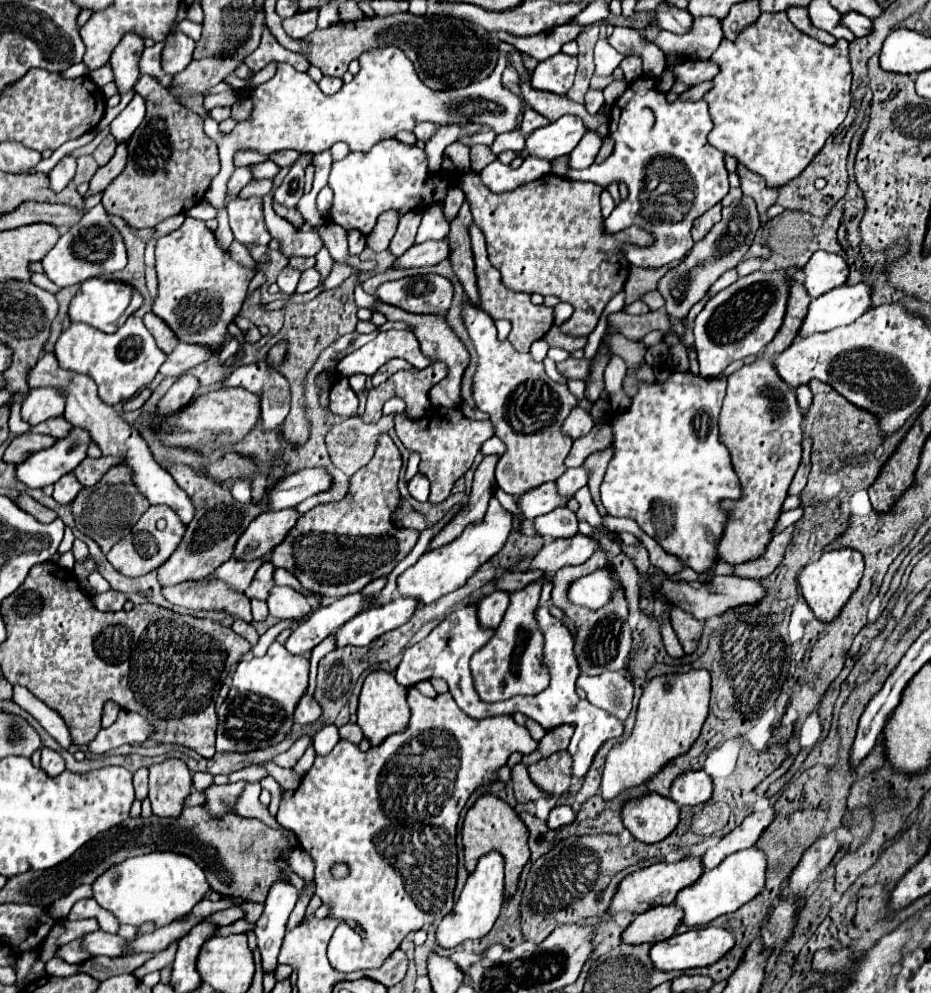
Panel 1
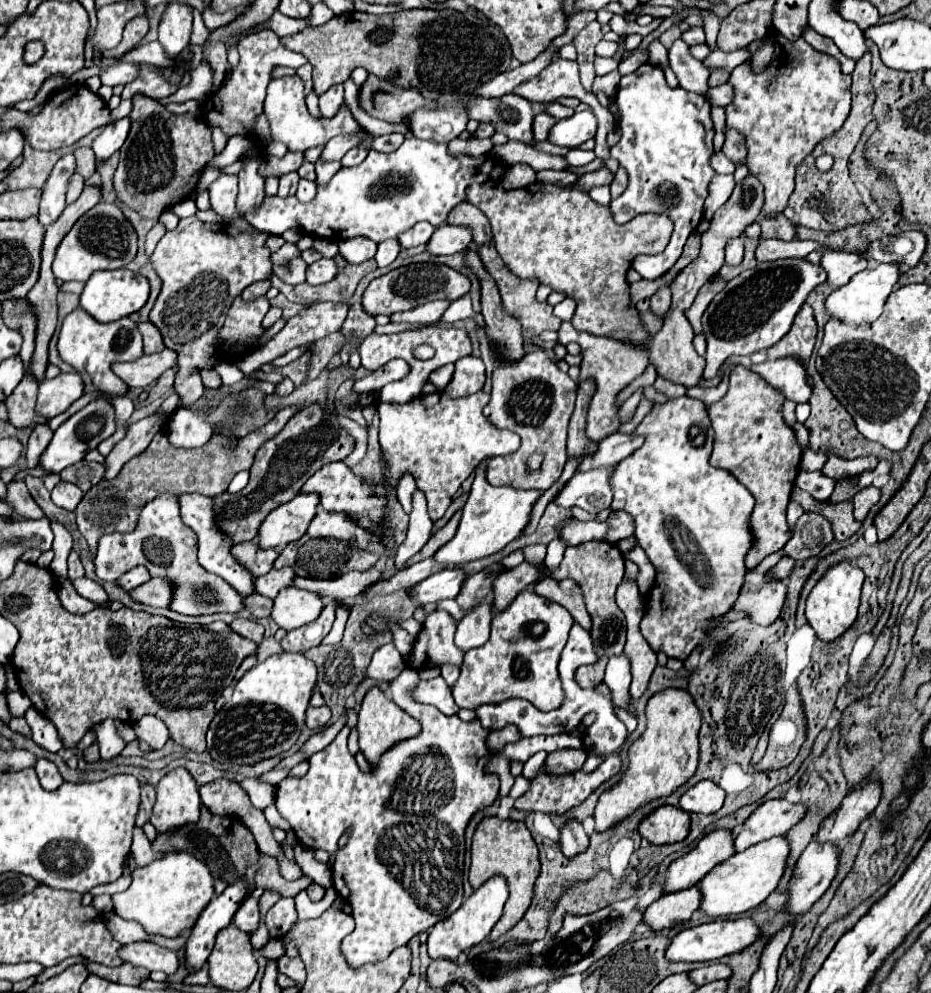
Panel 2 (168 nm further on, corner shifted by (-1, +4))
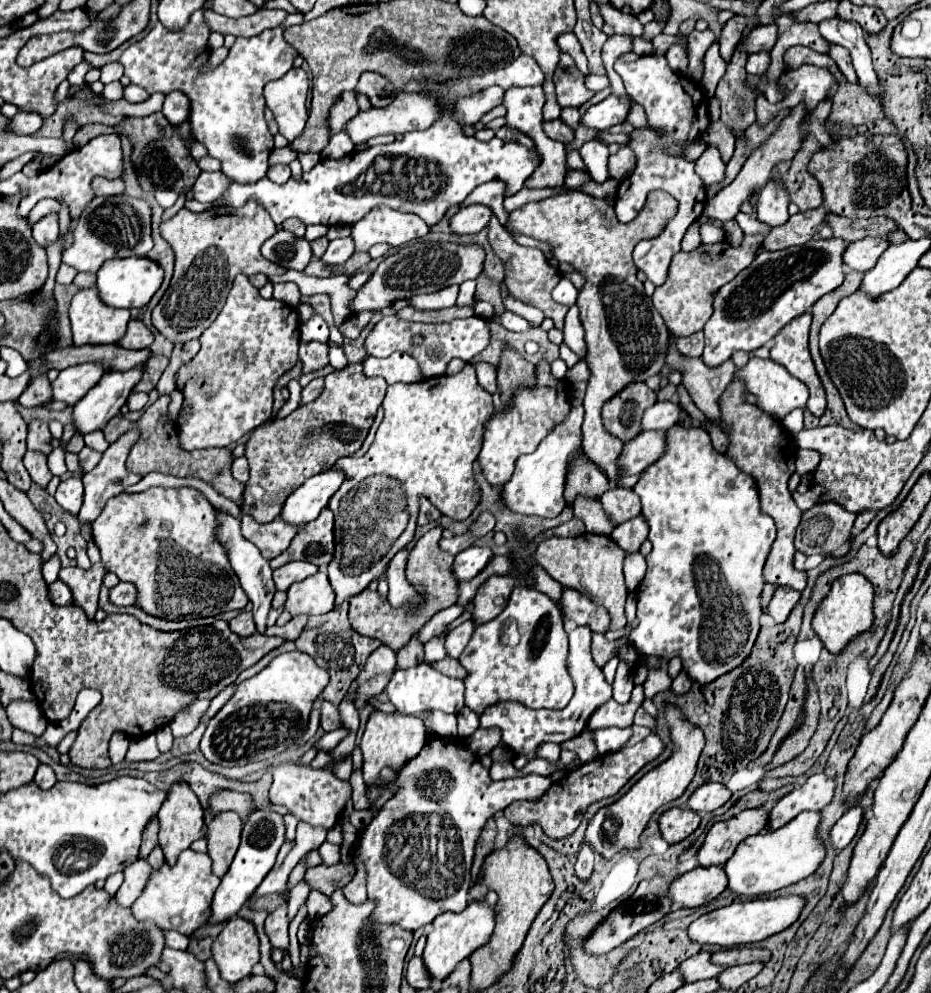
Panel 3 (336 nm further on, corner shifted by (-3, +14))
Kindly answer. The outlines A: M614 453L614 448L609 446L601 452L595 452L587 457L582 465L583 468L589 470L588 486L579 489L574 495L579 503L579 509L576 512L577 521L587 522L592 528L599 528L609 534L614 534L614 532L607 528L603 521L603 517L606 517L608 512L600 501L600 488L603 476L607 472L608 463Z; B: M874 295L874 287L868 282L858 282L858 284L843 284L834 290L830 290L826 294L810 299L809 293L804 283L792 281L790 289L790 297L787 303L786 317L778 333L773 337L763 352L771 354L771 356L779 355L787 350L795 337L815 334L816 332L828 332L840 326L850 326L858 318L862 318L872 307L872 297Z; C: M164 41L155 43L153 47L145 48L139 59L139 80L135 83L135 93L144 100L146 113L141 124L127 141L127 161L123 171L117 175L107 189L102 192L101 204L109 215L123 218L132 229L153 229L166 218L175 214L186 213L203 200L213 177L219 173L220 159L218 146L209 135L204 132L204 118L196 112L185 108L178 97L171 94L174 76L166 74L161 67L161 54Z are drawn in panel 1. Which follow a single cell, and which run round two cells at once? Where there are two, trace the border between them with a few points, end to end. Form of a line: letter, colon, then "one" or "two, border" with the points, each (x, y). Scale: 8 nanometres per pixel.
A: two, border (587, 486), (590, 497), (602, 517)
B: two, border (810, 299), (806, 314), (798, 329), (798, 335)
C: two, border (140, 76), (149, 74), (169, 89)

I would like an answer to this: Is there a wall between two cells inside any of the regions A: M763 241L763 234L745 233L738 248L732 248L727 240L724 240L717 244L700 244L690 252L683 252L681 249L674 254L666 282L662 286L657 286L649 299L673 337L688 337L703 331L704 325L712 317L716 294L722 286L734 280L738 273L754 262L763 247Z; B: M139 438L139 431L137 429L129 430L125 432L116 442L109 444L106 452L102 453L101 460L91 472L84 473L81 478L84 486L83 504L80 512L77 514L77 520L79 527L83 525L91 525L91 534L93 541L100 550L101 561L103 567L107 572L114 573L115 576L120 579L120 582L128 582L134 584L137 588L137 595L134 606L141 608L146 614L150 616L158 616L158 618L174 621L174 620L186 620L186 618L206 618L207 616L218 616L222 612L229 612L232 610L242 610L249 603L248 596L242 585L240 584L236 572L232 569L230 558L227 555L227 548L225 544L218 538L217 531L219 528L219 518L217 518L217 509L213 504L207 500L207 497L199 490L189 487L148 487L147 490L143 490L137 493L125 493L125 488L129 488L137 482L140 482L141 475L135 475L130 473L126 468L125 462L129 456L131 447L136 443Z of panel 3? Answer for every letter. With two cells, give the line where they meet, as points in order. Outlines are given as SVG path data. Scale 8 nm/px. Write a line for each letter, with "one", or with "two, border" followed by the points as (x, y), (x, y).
A: one
B: two, border (124, 493), (121, 492), (113, 495), (91, 522), (91, 525)

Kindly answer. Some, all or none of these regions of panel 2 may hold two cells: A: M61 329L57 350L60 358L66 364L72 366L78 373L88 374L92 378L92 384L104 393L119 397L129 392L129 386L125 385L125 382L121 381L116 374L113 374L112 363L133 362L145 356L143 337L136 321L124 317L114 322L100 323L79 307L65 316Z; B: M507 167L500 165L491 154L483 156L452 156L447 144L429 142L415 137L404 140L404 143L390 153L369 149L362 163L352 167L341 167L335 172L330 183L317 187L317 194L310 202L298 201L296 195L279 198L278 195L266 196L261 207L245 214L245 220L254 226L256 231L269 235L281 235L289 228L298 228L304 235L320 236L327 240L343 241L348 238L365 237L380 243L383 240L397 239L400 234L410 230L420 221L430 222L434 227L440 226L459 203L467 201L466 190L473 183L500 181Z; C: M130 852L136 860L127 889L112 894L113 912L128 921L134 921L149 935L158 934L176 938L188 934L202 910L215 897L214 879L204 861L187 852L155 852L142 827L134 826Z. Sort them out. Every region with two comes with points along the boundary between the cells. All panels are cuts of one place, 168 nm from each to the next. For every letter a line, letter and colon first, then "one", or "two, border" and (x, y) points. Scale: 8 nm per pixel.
A: one
B: one
C: two, border (166, 853), (146, 865), (136, 868)

